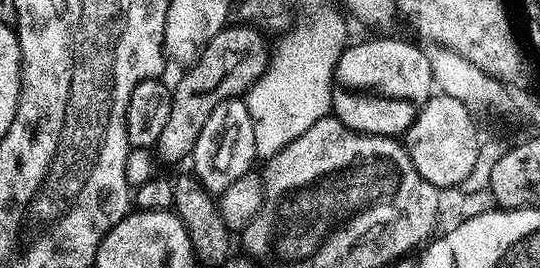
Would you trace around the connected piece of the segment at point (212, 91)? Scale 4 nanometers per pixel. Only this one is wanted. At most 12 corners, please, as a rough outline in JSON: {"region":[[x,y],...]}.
{"region":[[227,25],[172,90],[156,158],[182,162],[221,101],[266,70],[268,42]]}

